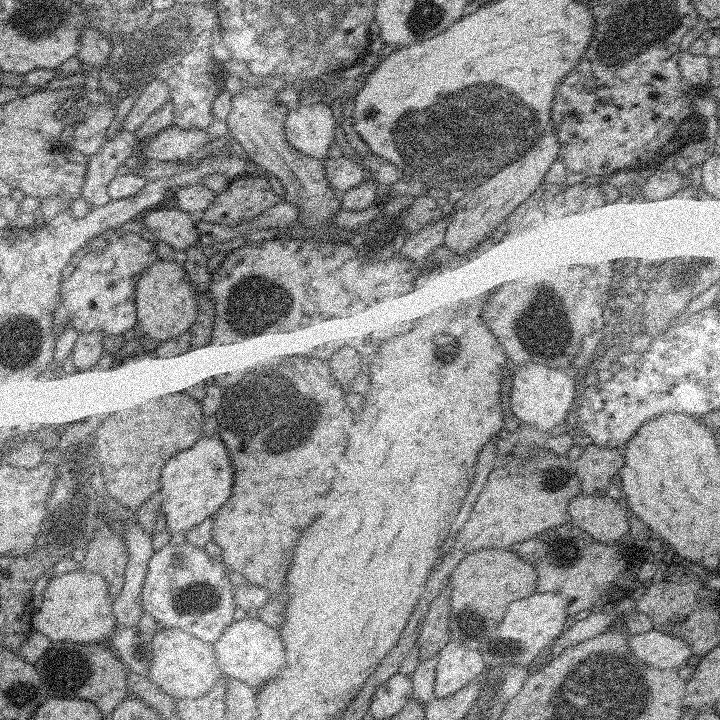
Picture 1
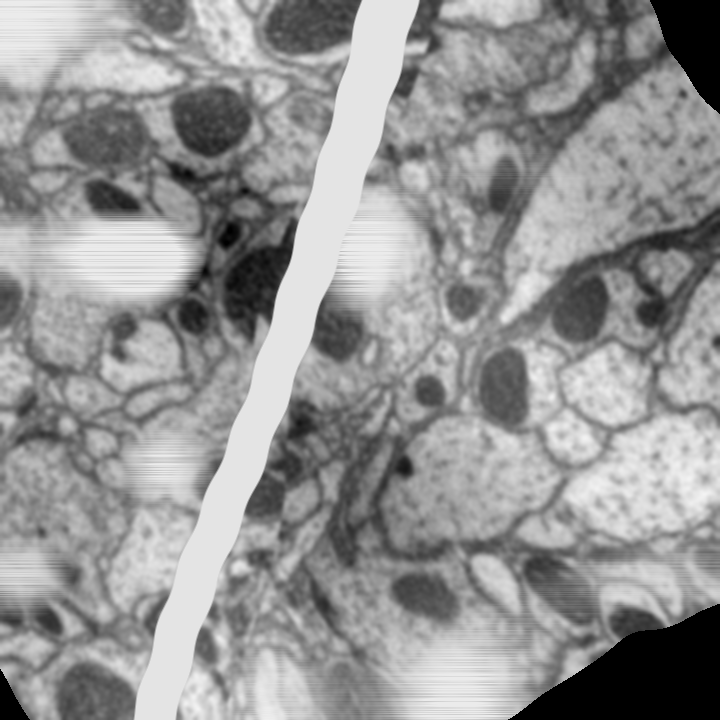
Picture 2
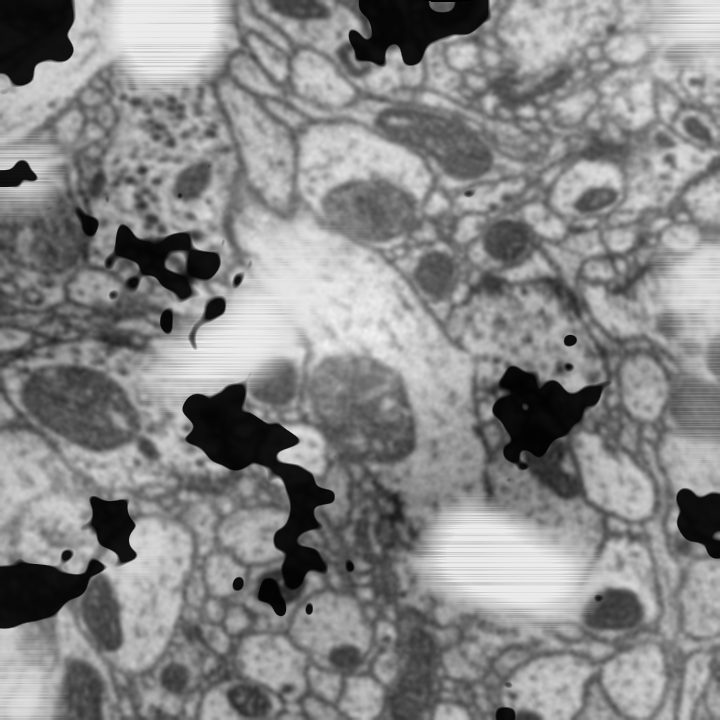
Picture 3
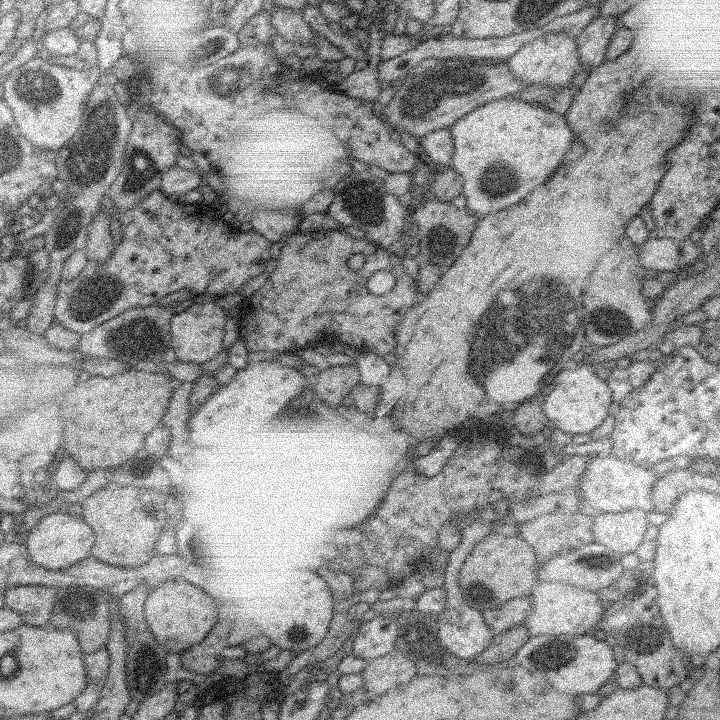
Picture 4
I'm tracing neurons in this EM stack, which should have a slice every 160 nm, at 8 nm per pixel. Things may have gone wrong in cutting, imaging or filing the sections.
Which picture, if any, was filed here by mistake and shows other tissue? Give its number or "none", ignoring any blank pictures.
2

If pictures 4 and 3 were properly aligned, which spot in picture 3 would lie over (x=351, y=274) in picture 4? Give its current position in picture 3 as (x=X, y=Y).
(x=506, y=317)

